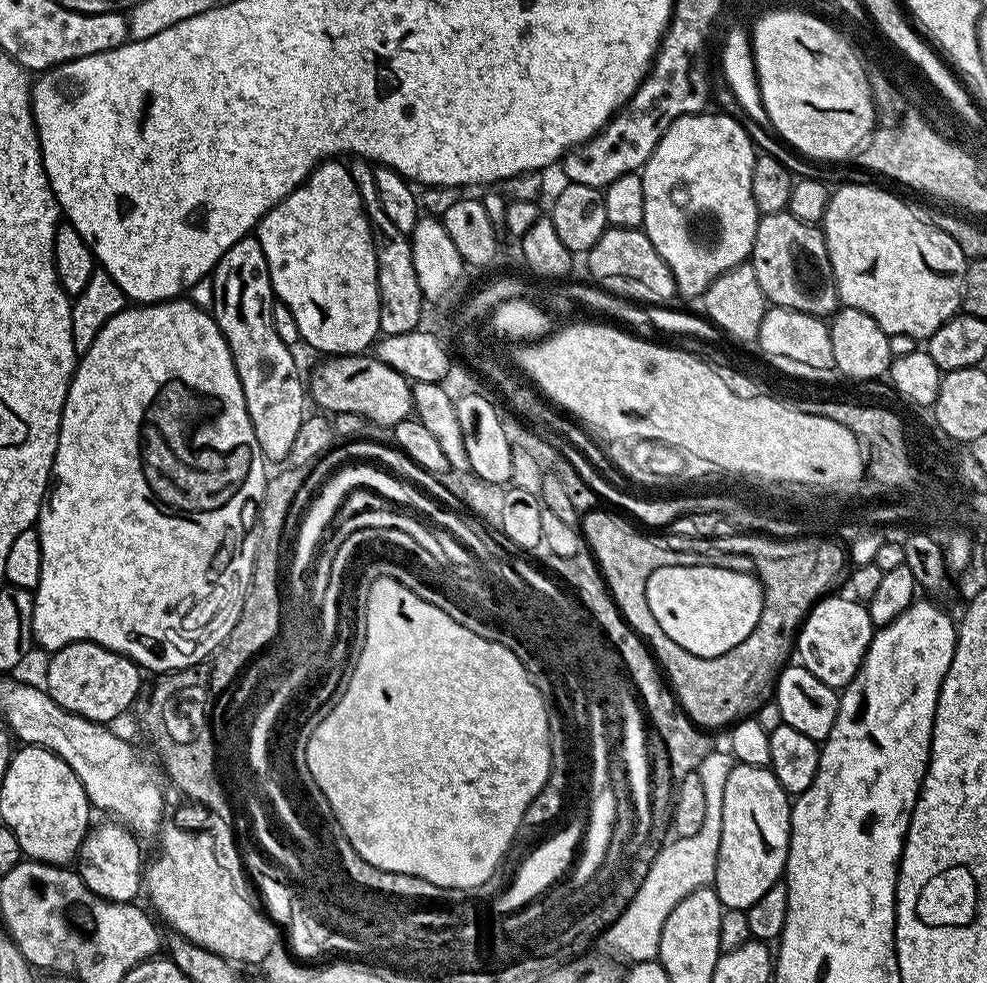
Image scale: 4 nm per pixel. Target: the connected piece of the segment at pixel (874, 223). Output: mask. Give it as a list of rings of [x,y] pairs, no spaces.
[[[849,182],[833,191],[828,198],[826,214],[822,221],[822,231],[826,250],[830,254],[830,266],[836,276],[836,289],[840,303],[845,308],[862,310],[870,314],[887,336],[910,334],[918,342],[928,337],[961,311],[961,296],[964,288],[964,275],[969,259],[958,250],[958,242],[939,232],[935,223],[916,216],[908,204],[903,204],[892,192],[875,188],[875,183],[858,184]]]

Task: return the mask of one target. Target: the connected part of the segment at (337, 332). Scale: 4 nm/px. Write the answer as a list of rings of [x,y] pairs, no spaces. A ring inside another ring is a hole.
[[[322,162],[312,171],[307,180],[291,192],[282,202],[278,202],[270,211],[261,218],[254,229],[254,235],[262,246],[262,254],[266,254],[266,266],[270,274],[272,291],[275,299],[284,304],[294,314],[294,322],[298,322],[300,339],[306,345],[317,348],[320,352],[328,352],[332,356],[354,356],[364,354],[377,343],[380,336],[380,295],[376,285],[376,251],[372,245],[372,227],[364,215],[364,202],[358,194],[358,186],[354,182],[352,173],[347,163]]]

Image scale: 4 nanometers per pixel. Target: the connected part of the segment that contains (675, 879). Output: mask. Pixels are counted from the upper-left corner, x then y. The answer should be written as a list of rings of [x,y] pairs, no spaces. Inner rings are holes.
[[[728,750],[706,754],[702,766],[698,766],[696,773],[698,778],[702,778],[702,791],[706,794],[706,822],[702,822],[702,827],[690,834],[690,838],[676,836],[669,839],[651,857],[646,867],[646,878],[642,878],[642,886],[638,886],[638,894],[634,894],[630,906],[626,906],[620,917],[600,935],[599,947],[604,947],[603,951],[609,957],[628,960],[632,964],[657,959],[662,926],[666,926],[666,918],[670,918],[674,906],[678,906],[682,898],[694,894],[694,890],[709,887],[715,881],[718,846],[722,842],[722,794],[726,794],[726,778],[730,778],[730,770],[736,766],[736,759]]]

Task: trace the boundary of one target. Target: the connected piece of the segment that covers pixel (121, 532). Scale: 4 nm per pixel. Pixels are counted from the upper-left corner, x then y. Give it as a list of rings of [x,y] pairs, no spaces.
[[[177,298],[174,300],[164,300],[160,304],[142,304],[139,306],[126,306],[102,330],[98,330],[98,338],[79,357],[76,365],[76,373],[72,376],[72,381],[66,394],[66,402],[62,410],[62,422],[60,423],[60,433],[58,434],[58,446],[54,454],[52,463],[52,478],[48,485],[48,494],[44,498],[44,505],[40,507],[40,519],[38,521],[38,531],[40,533],[40,545],[42,546],[42,578],[38,578],[38,586],[34,589],[32,601],[34,602],[34,618],[32,619],[32,639],[37,645],[41,644],[45,648],[45,653],[51,654],[59,648],[64,648],[67,644],[73,644],[79,640],[89,640],[95,644],[101,644],[103,648],[109,648],[115,652],[120,652],[123,656],[131,658],[135,664],[140,665],[141,669],[157,674],[167,674],[169,672],[180,672],[183,668],[190,668],[195,664],[200,664],[206,657],[212,655],[220,645],[222,632],[212,628],[211,620],[219,614],[220,608],[216,603],[221,603],[220,579],[221,569],[218,565],[221,563],[221,553],[225,551],[225,542],[240,531],[240,504],[244,500],[252,500],[256,504],[256,496],[260,495],[260,484],[265,487],[268,485],[268,476],[266,471],[266,461],[262,450],[258,446],[258,438],[254,438],[254,426],[250,422],[250,414],[246,410],[246,398],[242,394],[242,382],[236,373],[236,367],[232,361],[232,355],[228,349],[226,338],[222,330],[216,325],[216,319],[213,318],[211,311],[207,308],[200,308],[192,303],[188,298]]]

